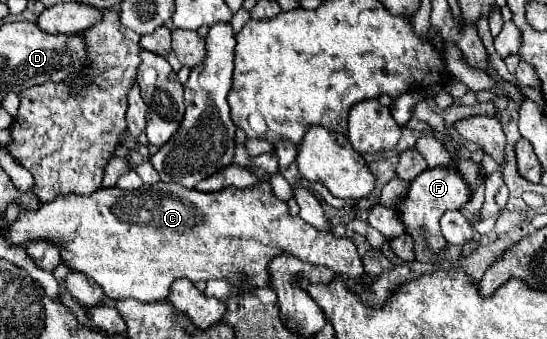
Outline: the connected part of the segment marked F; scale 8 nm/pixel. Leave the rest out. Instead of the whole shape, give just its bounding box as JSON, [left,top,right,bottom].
[395,168,471,254]

